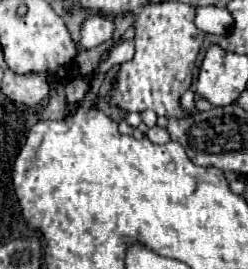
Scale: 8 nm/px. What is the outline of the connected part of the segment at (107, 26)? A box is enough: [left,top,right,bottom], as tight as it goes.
[81,16,113,48]

